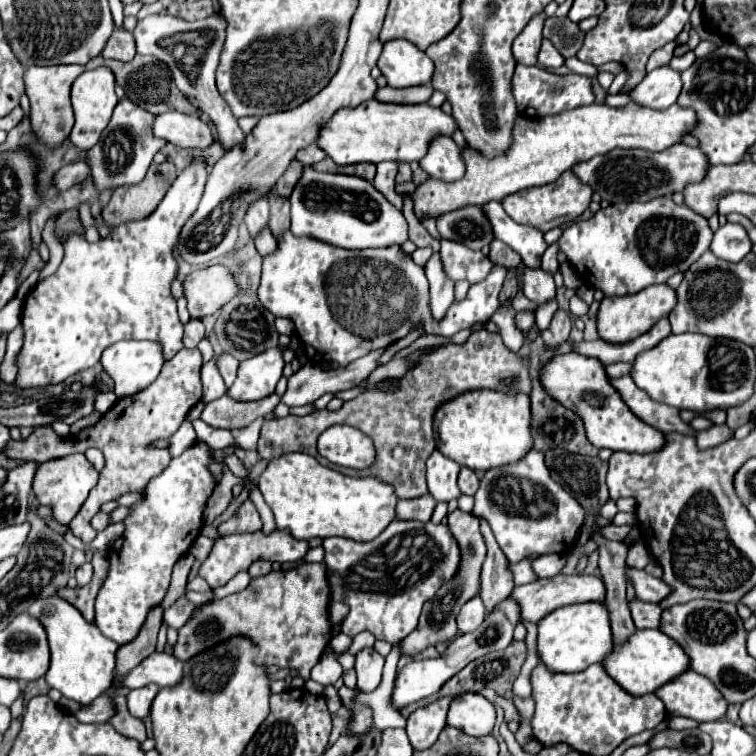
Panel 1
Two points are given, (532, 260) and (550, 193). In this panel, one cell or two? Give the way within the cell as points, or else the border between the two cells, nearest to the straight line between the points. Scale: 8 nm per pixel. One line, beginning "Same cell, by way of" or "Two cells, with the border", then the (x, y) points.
Two cells, with the border (501, 201), (505, 212), (515, 222), (538, 228), (544, 233)

